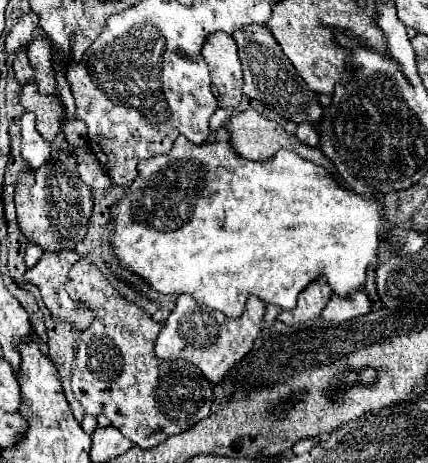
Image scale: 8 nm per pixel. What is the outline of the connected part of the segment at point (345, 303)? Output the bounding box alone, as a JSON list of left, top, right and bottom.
[321,290,371,322]

